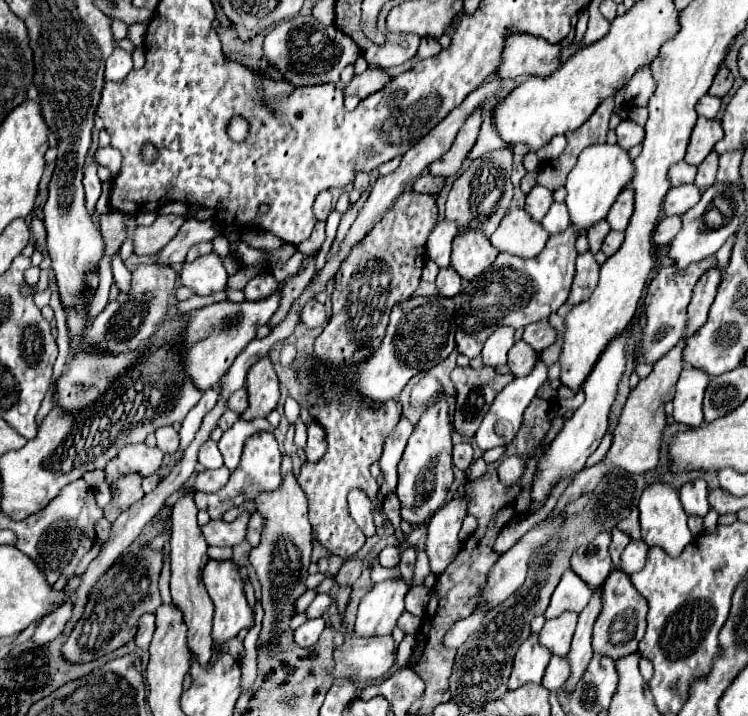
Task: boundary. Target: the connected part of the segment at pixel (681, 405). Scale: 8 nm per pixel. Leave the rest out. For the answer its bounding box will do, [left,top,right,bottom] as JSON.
[674,366,708,426]

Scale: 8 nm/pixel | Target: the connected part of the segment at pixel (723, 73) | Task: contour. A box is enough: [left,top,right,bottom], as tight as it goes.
[708,66,732,98]

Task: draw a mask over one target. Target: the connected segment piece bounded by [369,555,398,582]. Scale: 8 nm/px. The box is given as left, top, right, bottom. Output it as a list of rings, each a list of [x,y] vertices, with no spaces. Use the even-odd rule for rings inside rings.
[[[374,555],[372,560],[369,566],[372,582],[380,582],[380,580],[386,580],[386,578],[398,576],[398,568],[382,568],[378,562],[377,555]]]

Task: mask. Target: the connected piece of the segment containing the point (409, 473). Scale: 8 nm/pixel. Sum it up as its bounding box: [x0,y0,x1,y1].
[396,398,452,524]

